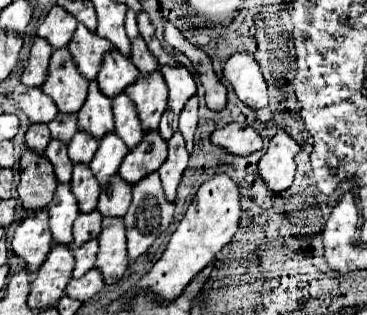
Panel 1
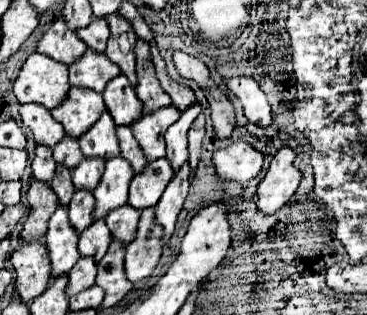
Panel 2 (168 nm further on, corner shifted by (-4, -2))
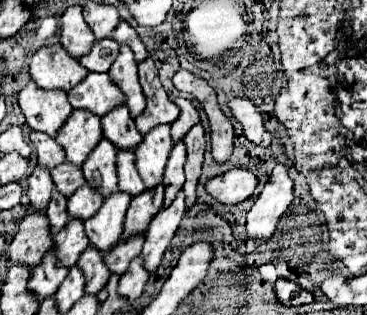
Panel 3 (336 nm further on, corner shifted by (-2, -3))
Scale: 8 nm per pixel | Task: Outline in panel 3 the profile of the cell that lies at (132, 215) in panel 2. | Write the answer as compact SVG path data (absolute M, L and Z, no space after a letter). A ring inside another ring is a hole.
M134 236L130 240L120 240L106 256L104 262L108 262L108 270L116 276L122 276L128 270L128 264L132 262L132 258L140 256L142 252L142 244L144 238L142 236Z

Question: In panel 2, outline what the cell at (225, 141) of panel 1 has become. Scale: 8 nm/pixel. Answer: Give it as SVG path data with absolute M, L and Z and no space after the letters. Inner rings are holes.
M234 141L230 147L218 149L212 157L212 163L220 179L244 185L260 173L264 155L246 141Z

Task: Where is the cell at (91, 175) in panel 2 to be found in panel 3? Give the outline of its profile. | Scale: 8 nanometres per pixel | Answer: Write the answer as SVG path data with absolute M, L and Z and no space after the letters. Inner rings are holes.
M84 184L80 190L76 190L68 198L68 216L88 220L88 218L92 218L92 214L96 214L96 210L100 210L100 202L102 202L100 192L92 190L88 184Z

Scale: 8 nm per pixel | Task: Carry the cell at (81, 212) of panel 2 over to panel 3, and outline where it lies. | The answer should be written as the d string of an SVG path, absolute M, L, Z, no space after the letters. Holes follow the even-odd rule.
M70 220L62 232L54 236L56 254L60 254L60 266L72 268L80 254L88 248L88 236L84 232L84 224L80 220Z

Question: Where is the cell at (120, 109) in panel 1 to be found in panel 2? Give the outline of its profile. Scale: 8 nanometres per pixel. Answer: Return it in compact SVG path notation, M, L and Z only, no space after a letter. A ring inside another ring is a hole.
M120 125L116 133L118 133L118 141L120 141L120 155L130 161L130 165L132 165L132 169L136 173L142 171L144 165L146 165L146 157L142 153L142 149L140 149L140 145L138 145L132 129Z

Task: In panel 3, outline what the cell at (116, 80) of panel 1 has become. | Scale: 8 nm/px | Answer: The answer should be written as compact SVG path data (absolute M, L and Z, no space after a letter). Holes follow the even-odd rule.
M118 106L102 118L102 134L116 146L116 150L134 150L136 142L142 138L126 106Z

